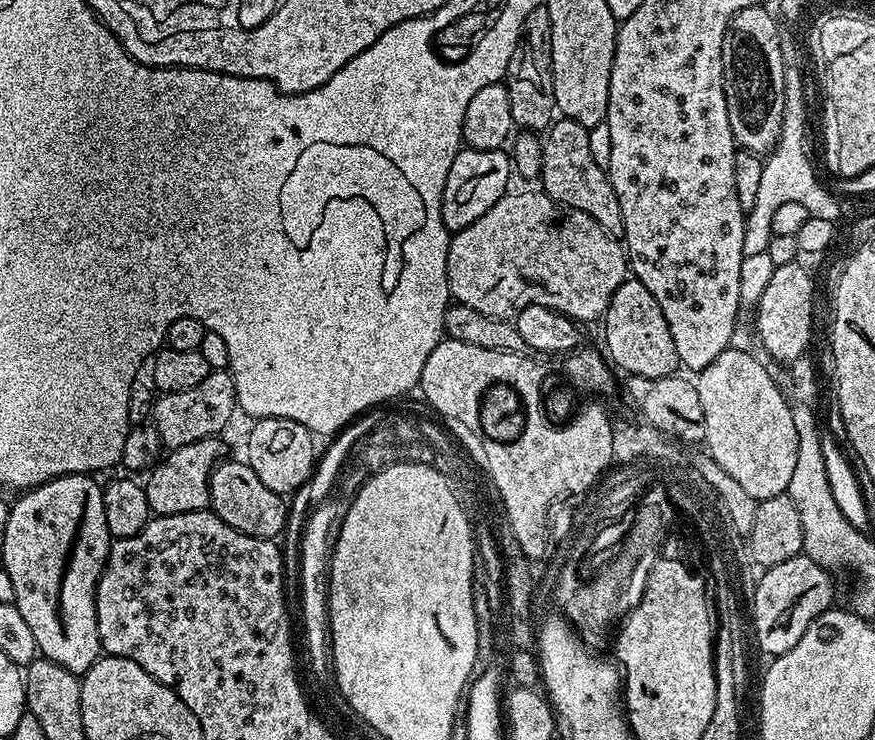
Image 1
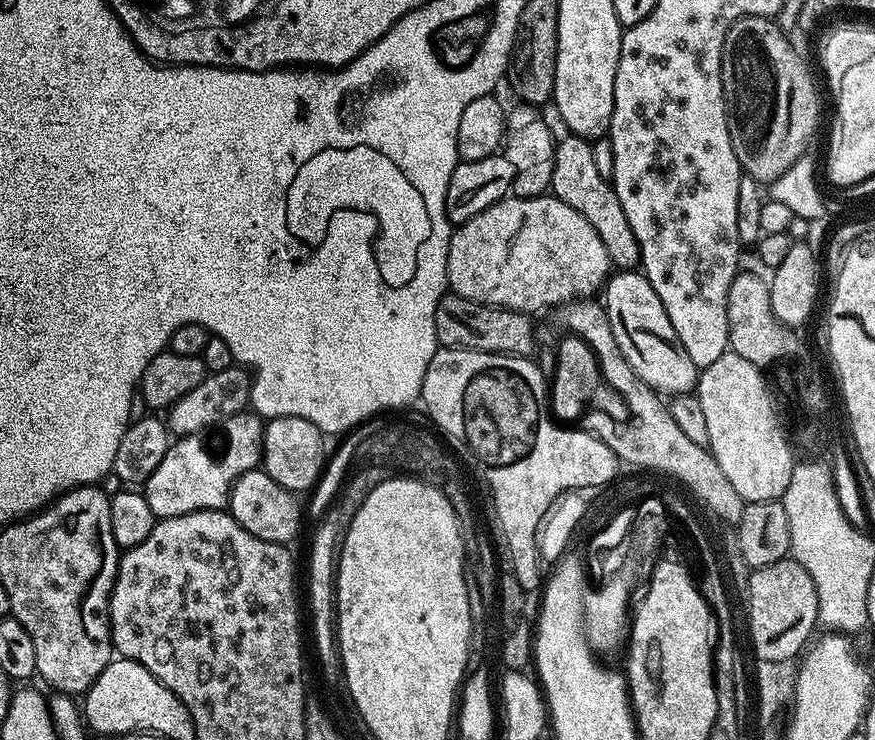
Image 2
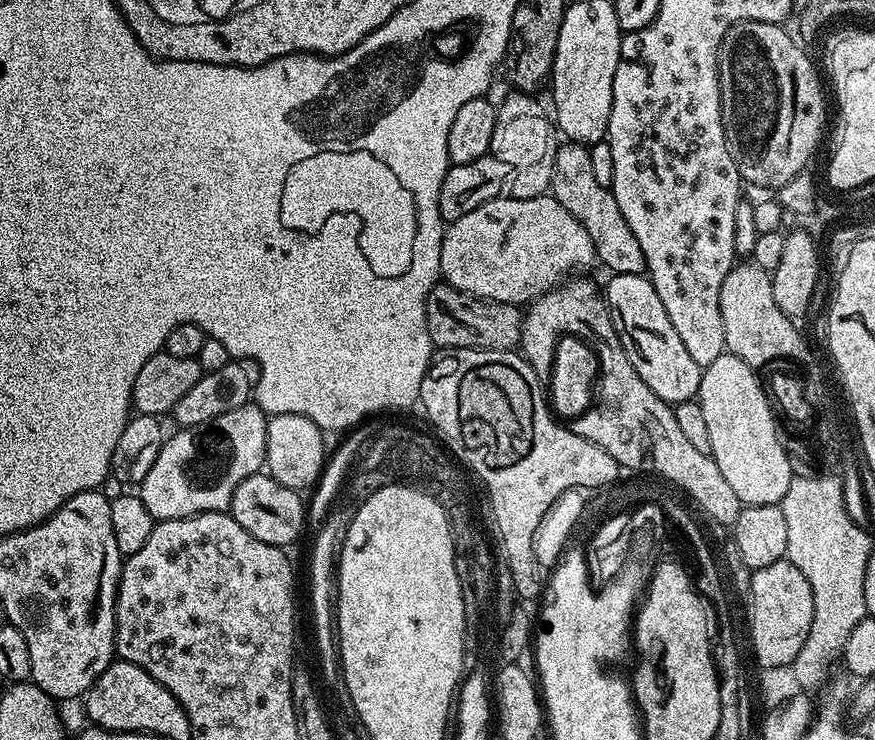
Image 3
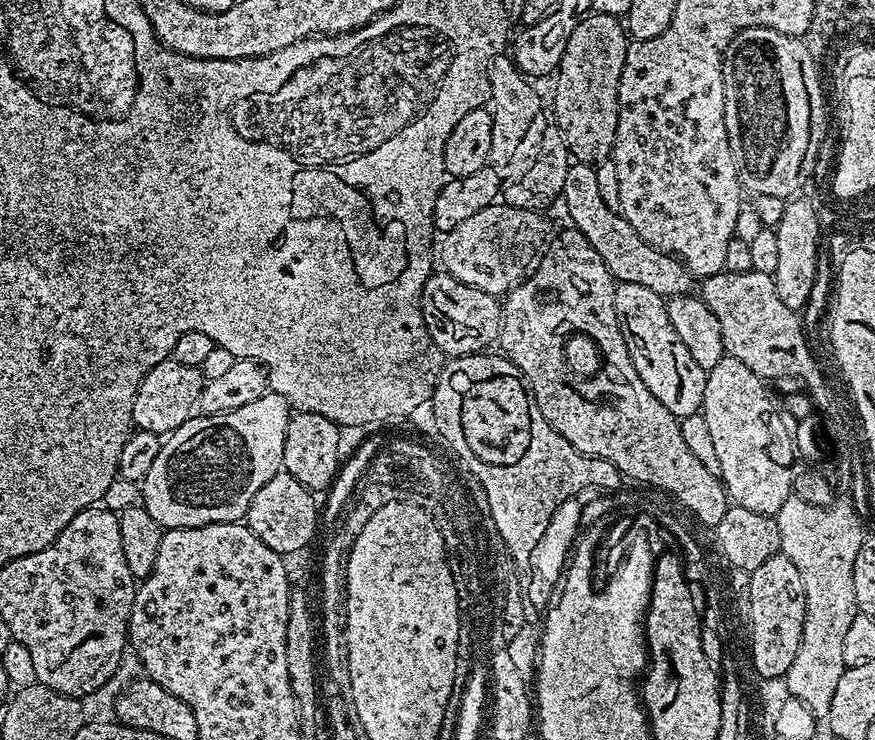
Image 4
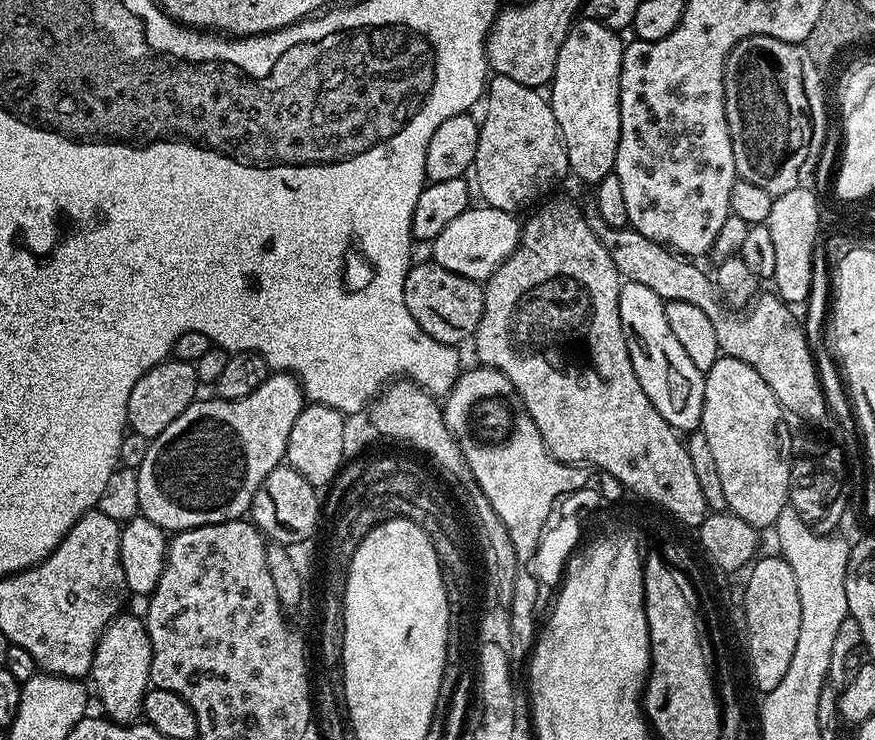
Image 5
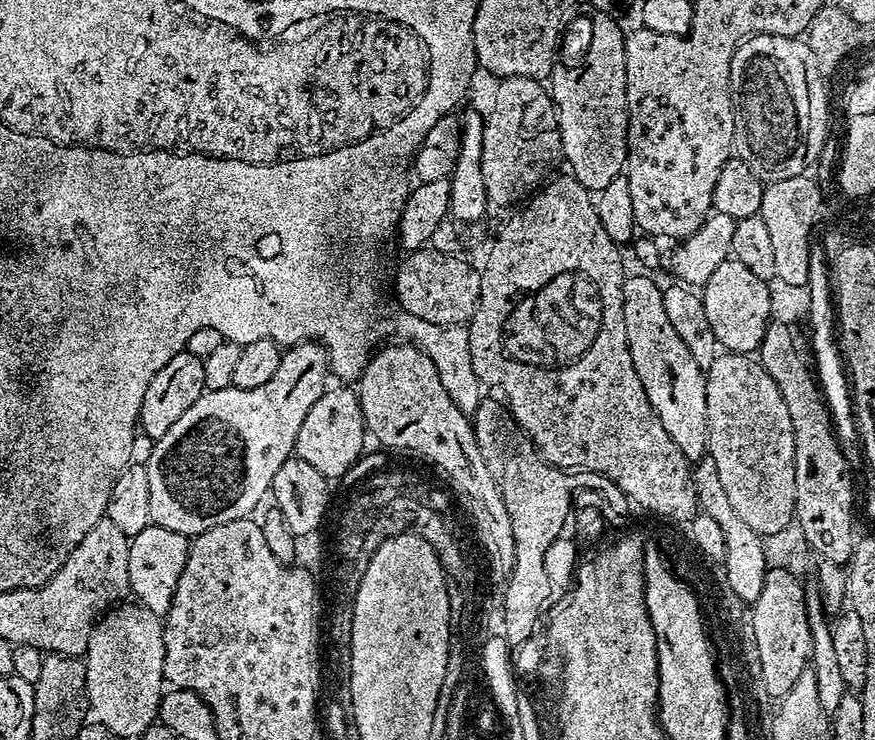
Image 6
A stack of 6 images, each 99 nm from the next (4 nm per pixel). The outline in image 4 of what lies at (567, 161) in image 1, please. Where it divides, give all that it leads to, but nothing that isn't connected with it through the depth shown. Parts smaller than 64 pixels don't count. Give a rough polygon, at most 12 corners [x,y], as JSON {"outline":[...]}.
{"outline":[[569,163],[571,227],[612,279],[665,298],[689,291],[683,263],[602,202],[595,167]]}

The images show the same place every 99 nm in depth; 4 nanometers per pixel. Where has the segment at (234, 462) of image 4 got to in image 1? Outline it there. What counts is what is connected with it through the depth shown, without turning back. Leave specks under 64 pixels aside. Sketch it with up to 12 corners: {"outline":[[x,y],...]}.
{"outline":[[220,438],[171,449],[151,469],[148,507],[161,516],[210,504]]}

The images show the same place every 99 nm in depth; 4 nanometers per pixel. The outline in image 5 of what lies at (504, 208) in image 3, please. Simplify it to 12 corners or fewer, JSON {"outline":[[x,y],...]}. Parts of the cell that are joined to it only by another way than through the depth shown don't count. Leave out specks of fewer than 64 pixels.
{"outline":[[469,206],[431,259],[486,282],[520,245],[521,221]]}

